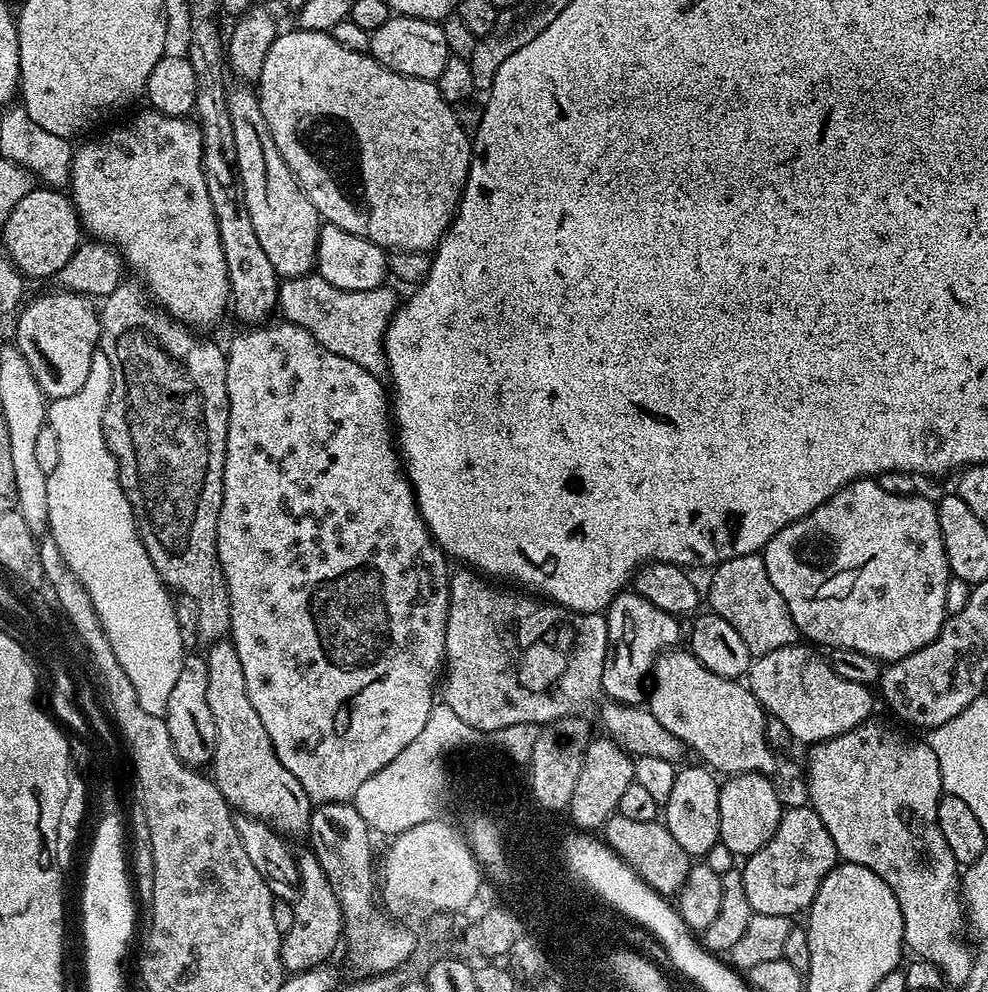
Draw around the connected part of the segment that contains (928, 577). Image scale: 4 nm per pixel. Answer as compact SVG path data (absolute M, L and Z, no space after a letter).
M865 478L854 480L842 490L838 490L822 506L818 506L808 516L787 524L762 550L766 562L766 574L770 574L770 582L778 589L778 594L786 598L786 606L790 610L790 618L794 618L796 631L805 641L813 645L828 644L829 649L849 648L850 650L862 650L862 654L870 654L870 658L881 662L891 662L906 658L906 654L914 654L914 650L922 650L942 630L944 621L948 616L946 610L946 586L950 579L948 559L942 542L942 530L938 526L938 514L936 504L928 501L923 494L915 496L899 496L890 494L890 490L882 490L879 479Z

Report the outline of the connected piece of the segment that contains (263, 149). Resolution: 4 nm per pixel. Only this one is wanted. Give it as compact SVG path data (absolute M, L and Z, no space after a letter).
M233 87L228 93L228 113L234 132L234 150L238 150L236 171L240 174L246 210L250 210L250 222L254 222L254 234L258 234L262 250L280 277L293 280L307 276L316 266L322 227L320 215L318 210L314 210L314 202L306 198L290 166L286 166L282 154L278 154L278 146L274 146L270 126L266 126L266 118L262 114L259 95L248 89L251 87L236 87L240 88Z

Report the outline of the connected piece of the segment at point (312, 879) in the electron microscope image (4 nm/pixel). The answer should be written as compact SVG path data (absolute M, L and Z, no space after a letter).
M306 850L296 861L300 875L300 892L292 905L294 922L290 930L282 933L280 941L280 961L285 973L305 972L317 968L320 964L331 961L332 951L341 947L344 920L339 901L335 898L334 890L323 873L322 866L312 850Z

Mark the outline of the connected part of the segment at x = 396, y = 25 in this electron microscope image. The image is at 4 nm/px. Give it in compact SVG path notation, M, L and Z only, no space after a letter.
M394 14L386 22L382 22L378 30L370 33L368 52L379 64L398 74L433 82L442 74L450 55L446 46L446 34L442 34L442 23L399 14Z

